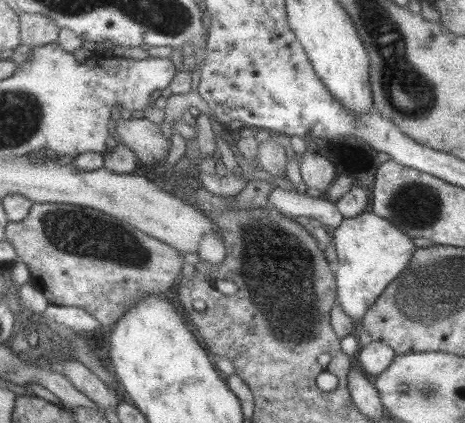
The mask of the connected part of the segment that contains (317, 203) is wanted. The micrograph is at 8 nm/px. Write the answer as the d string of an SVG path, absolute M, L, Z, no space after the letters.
M296 153L295 159L287 163L286 167L286 180L290 180L296 190L292 191L283 184L272 187L269 192L269 204L273 204L276 210L288 217L309 216L319 220L326 227L338 228L345 217L340 214L334 201L326 200L325 195L313 194L307 188L299 167L302 155Z

